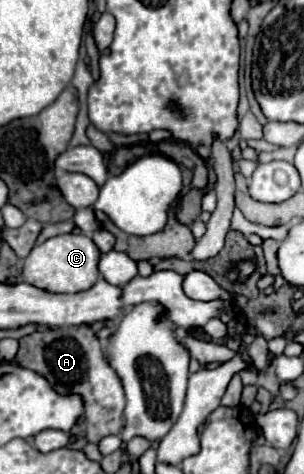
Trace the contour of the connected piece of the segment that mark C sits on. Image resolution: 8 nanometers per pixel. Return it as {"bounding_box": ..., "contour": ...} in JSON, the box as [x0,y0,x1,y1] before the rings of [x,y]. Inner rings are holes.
{"bounding_box":[23,234,101,294],"contour":[[[61,234],[61,236],[49,238],[47,242],[35,246],[29,252],[29,256],[23,260],[23,280],[35,288],[45,290],[45,292],[55,292],[55,294],[83,292],[83,290],[91,288],[99,278],[99,268],[97,268],[99,258],[101,258],[101,252],[89,236],[85,236],[85,234]]]}

